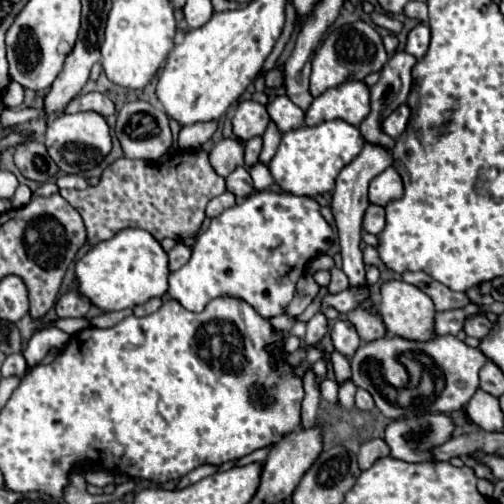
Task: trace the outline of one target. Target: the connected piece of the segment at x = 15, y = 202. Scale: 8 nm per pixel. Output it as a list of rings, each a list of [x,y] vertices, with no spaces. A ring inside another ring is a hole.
[[[19,184],[11,200],[12,207],[21,208],[23,205],[27,205],[31,200],[31,196],[30,188],[25,184]]]

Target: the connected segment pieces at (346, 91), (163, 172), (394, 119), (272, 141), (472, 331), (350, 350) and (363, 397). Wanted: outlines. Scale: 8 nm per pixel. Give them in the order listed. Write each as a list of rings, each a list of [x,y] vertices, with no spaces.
[[[361,80],[343,82],[313,100],[305,112],[305,124],[315,126],[325,120],[345,120],[359,126],[369,114],[369,86]]]
[[[199,148],[197,152],[175,150],[169,160],[157,164],[119,158],[103,170],[95,186],[61,190],[61,196],[81,214],[87,230],[87,244],[95,246],[113,238],[123,228],[147,230],[159,242],[163,238],[175,242],[193,240],[205,220],[207,202],[225,190],[225,178],[221,178],[209,164],[209,152]]]
[[[401,104],[395,112],[391,112],[391,114],[381,122],[381,130],[383,130],[387,136],[397,138],[397,136],[405,130],[407,122],[409,122],[409,108],[407,108],[407,104]]]
[[[269,122],[265,134],[263,134],[263,152],[259,156],[259,160],[263,164],[267,164],[271,160],[271,154],[275,154],[275,146],[279,146],[279,138],[281,138],[281,132],[277,128],[275,122]]]
[[[473,314],[473,316],[469,316],[467,320],[465,320],[465,326],[463,326],[463,330],[465,330],[465,334],[467,336],[473,336],[473,338],[485,338],[487,336],[487,332],[491,330],[491,322],[487,320],[487,316],[483,316],[483,314]]]
[[[337,320],[333,330],[331,330],[331,338],[333,338],[333,346],[337,352],[341,352],[343,356],[353,356],[355,350],[359,348],[361,340],[359,334],[355,330],[355,326],[347,320]]]
[[[357,388],[357,394],[355,394],[355,406],[357,406],[359,410],[373,410],[373,408],[375,408],[371,394],[369,394],[367,390],[363,390],[363,388]]]

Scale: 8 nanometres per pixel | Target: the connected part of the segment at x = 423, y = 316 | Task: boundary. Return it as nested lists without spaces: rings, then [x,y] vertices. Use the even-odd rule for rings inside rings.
[[[387,280],[387,282],[383,282],[381,284],[379,314],[381,314],[387,330],[391,334],[395,334],[395,336],[411,338],[411,340],[433,338],[433,334],[431,334],[431,322],[435,318],[433,300],[413,284],[407,284],[403,280]]]

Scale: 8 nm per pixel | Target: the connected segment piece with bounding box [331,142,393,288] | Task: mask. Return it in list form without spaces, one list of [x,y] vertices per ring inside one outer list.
[[[365,142],[361,154],[347,164],[339,176],[337,176],[337,186],[333,190],[333,202],[331,202],[331,210],[335,216],[335,224],[339,230],[339,242],[341,242],[341,256],[343,256],[343,266],[341,270],[347,274],[349,278],[349,286],[357,288],[357,286],[367,286],[365,280],[365,264],[363,264],[363,256],[359,250],[359,242],[361,242],[361,222],[363,222],[363,214],[369,206],[367,202],[367,186],[371,182],[371,178],[375,178],[377,174],[381,174],[387,166],[393,164],[393,156],[391,150],[381,146],[381,144],[369,144]]]

